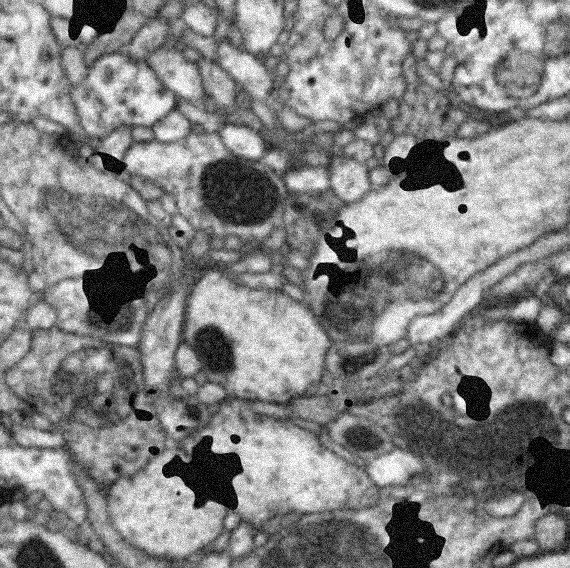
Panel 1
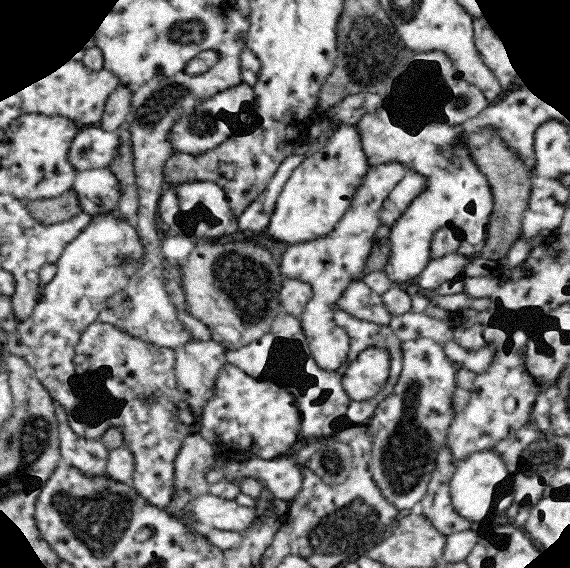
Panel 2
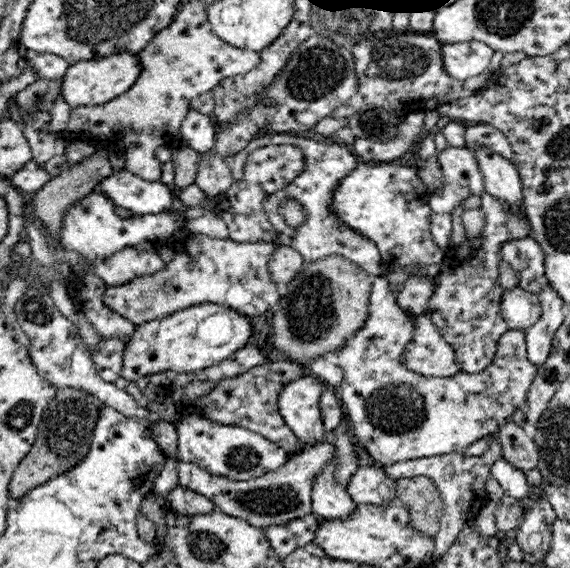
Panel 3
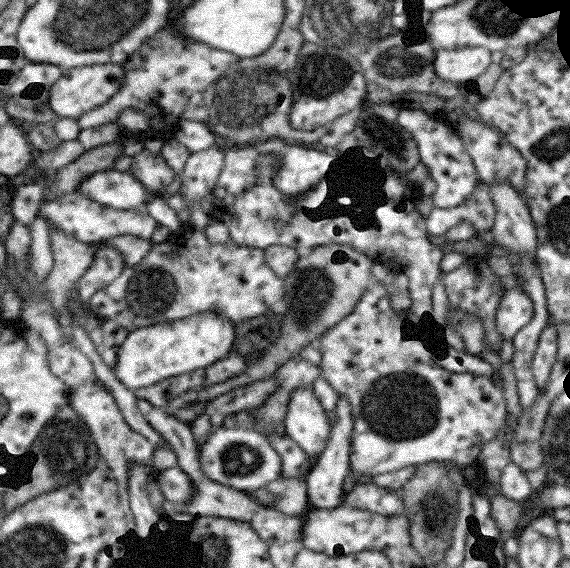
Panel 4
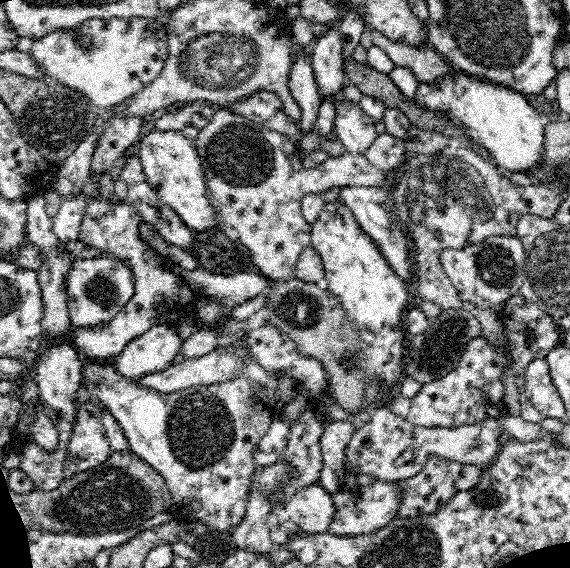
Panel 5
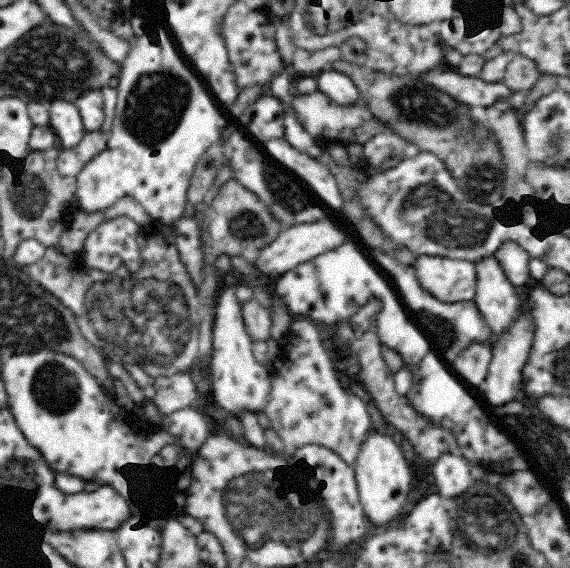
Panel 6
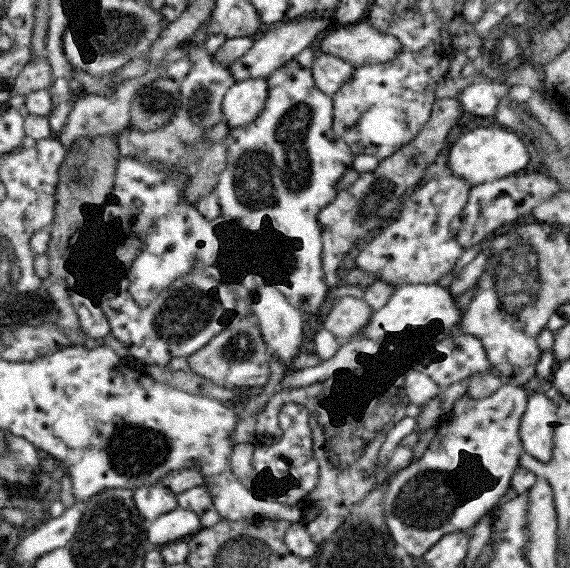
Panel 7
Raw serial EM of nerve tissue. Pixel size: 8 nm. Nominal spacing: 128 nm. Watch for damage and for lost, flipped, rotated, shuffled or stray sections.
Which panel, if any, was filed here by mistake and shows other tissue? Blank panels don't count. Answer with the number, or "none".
1

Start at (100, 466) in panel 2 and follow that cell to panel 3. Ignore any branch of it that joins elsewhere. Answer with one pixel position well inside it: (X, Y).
(539, 338)

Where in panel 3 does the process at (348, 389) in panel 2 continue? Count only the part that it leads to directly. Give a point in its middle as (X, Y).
(268, 170)

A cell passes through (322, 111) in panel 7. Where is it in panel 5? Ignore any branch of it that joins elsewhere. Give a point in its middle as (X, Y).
(165, 293)

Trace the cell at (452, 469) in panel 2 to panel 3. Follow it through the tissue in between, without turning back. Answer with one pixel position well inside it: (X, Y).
(234, 94)

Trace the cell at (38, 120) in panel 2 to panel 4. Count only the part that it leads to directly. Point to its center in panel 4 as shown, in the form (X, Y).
(344, 531)

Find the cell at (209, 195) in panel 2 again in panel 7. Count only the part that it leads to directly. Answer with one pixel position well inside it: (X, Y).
(241, 105)

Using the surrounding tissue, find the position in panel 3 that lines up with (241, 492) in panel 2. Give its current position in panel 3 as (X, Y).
(452, 153)

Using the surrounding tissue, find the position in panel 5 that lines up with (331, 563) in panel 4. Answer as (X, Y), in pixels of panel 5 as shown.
(29, 404)

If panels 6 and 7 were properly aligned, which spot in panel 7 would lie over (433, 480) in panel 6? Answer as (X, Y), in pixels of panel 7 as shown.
(466, 118)

